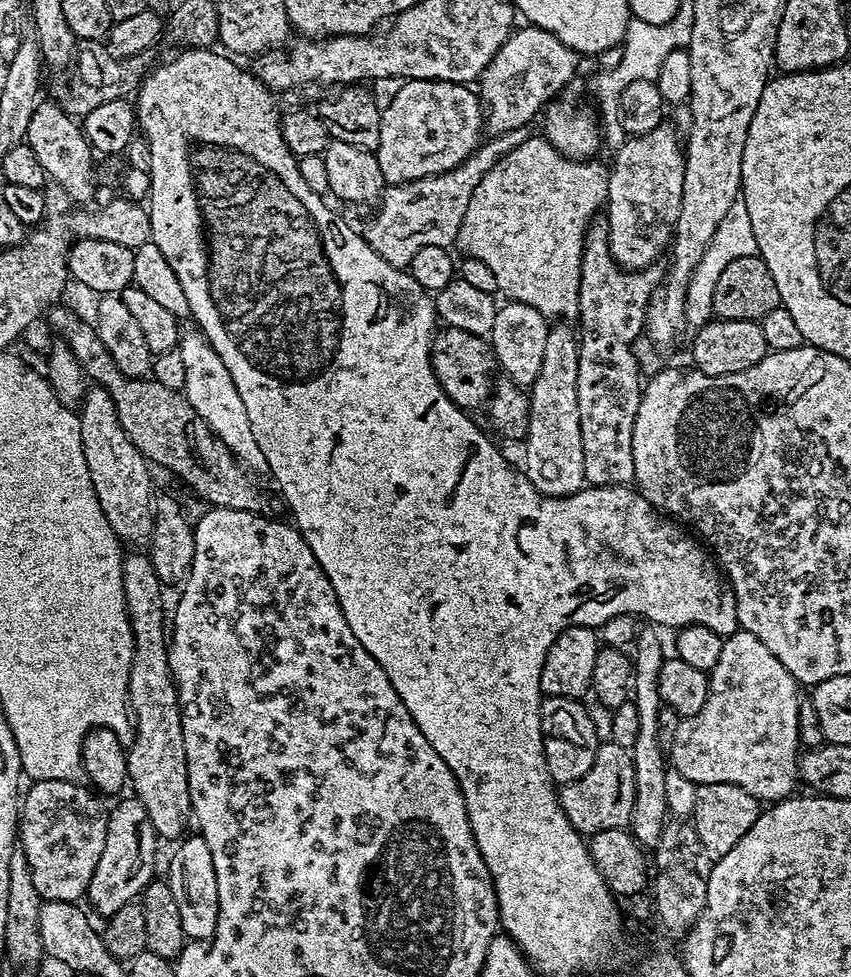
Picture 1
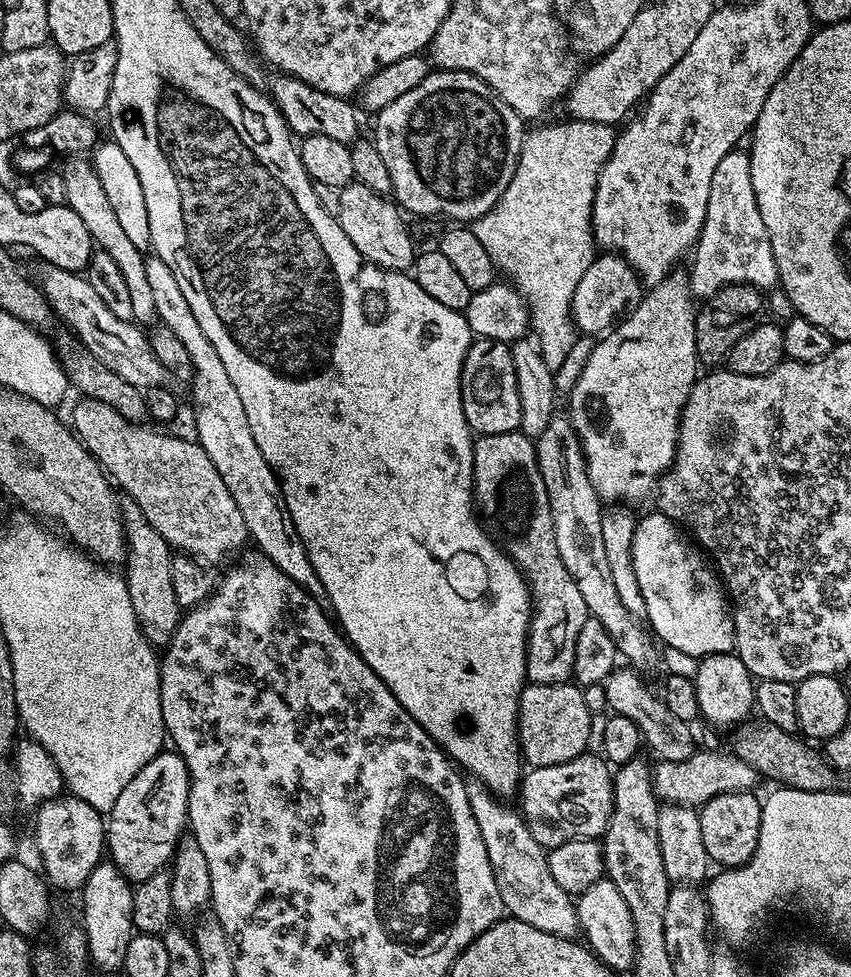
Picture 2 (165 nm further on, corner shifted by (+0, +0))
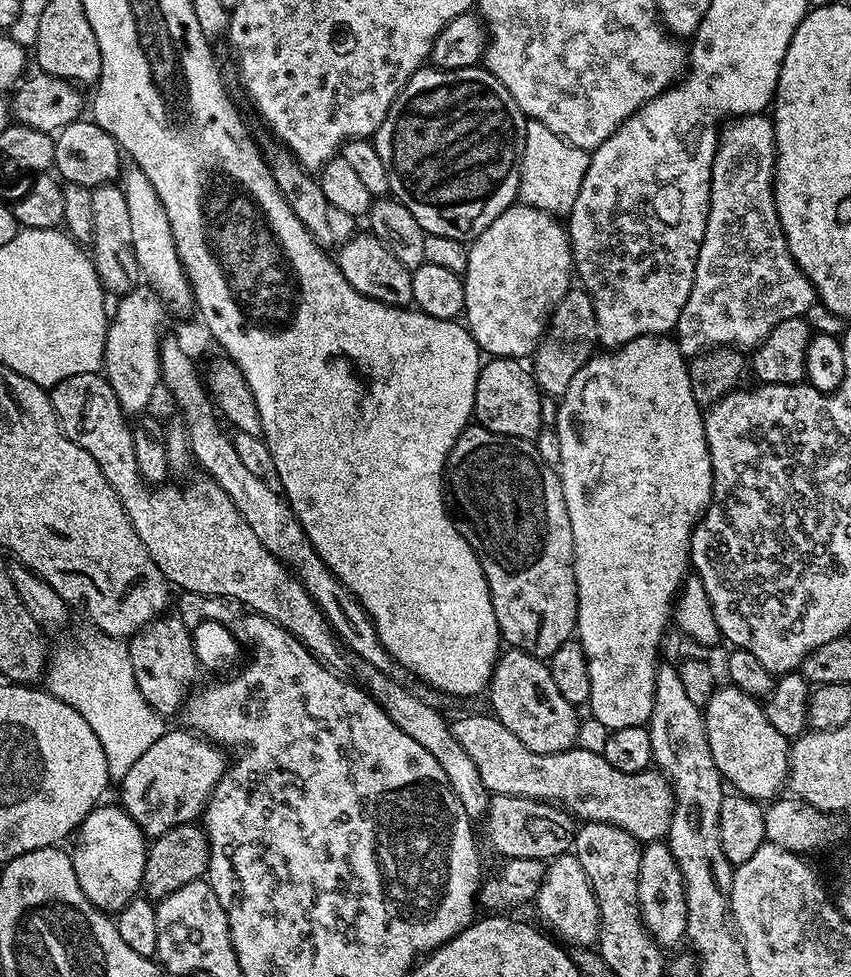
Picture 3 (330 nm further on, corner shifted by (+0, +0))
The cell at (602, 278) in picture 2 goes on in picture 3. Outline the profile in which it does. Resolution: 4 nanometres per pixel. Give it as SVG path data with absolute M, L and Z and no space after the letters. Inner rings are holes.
M573 286L560 299L558 306L552 312L540 346L534 353L534 361L536 360L534 375L540 391L548 396L552 395L553 398L563 396L574 374L582 370L584 363L591 358L597 348L596 319L592 299L588 297L583 287Z

